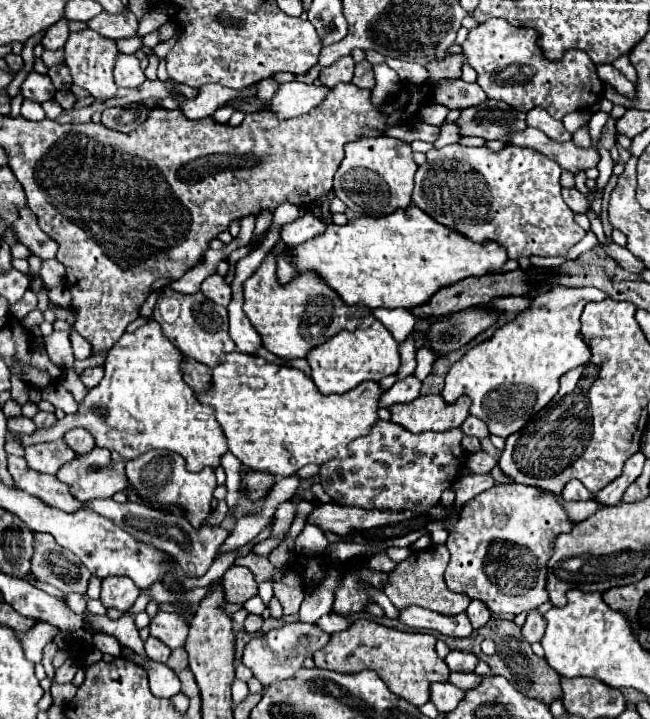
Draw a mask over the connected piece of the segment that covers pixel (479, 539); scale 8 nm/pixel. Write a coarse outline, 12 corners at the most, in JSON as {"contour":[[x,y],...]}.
{"contour":[[496,484],[448,536],[450,590],[494,614],[548,602],[552,496]]}

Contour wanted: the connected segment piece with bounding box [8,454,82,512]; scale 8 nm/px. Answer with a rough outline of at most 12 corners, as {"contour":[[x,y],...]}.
{"contour":[[8,454],[20,490],[66,512],[82,508],[56,476],[34,472],[22,456]]}

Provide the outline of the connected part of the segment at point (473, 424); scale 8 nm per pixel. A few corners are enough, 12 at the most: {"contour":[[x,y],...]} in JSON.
{"contour":[[468,416],[460,428],[466,436],[490,436],[482,418]]}

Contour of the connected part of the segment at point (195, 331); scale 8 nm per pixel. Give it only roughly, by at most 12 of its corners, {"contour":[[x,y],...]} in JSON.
{"contour":[[196,294],[180,300],[178,320],[152,318],[184,356],[220,366],[236,350],[226,308]]}

